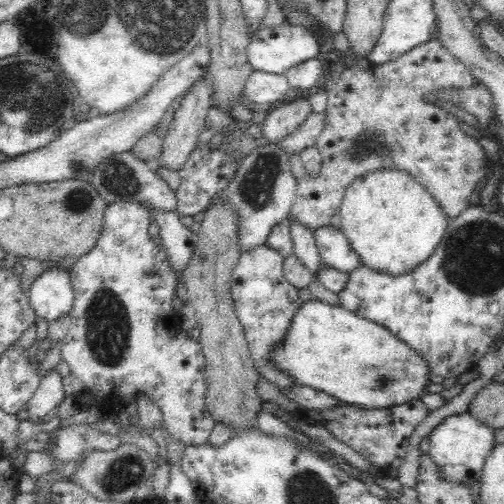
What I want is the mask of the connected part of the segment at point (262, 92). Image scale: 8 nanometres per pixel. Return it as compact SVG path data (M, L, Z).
M253 71L247 79L243 95L255 106L264 106L269 102L277 104L277 100L284 98L289 88L284 75Z

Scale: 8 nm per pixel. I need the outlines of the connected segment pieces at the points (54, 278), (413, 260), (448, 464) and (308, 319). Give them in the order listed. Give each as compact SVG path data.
M58 266L45 268L29 287L33 311L48 322L70 311L74 297L69 271Z
M391 168L370 172L354 180L343 196L338 213L340 214L338 228L345 234L352 250L358 255L359 264L390 276L402 276L412 272L419 264L430 258L440 244L449 223L434 198L430 197L414 177Z
M468 411L447 416L428 431L428 455L440 467L442 475L448 481L472 484L476 480L481 480L485 458L495 445L493 432L494 429L490 425L477 421Z
M310 298L297 308L289 323L290 328L286 330L283 339L271 348L267 362L293 378L299 385L321 390L348 404L373 409L418 399L422 392L433 388L428 380L429 368L417 352L412 352L409 346L392 335L388 329L348 312L339 305Z

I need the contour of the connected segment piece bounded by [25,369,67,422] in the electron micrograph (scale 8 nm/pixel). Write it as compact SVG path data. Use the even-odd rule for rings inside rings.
M55 369L45 374L44 380L40 383L40 388L27 402L25 409L28 413L26 416L28 420L32 422L42 421L44 416L61 402L67 392L62 379Z

